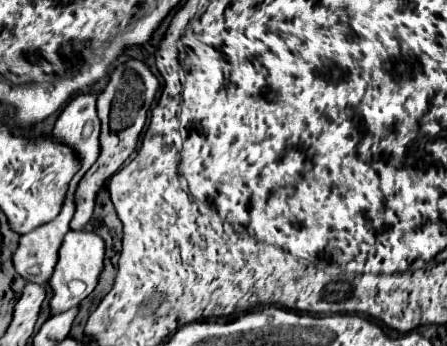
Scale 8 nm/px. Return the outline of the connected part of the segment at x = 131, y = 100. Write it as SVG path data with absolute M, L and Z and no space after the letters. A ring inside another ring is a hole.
M129 59L125 65L117 65L113 69L107 87L97 97L97 115L101 119L101 139L99 139L101 151L99 151L99 157L93 163L93 167L83 175L83 179L77 185L77 191L75 191L75 215L73 215L73 221L69 223L69 227L73 231L79 231L79 229L85 227L85 223L93 215L97 191L127 161L127 157L135 151L139 133L143 131L147 111L149 111L149 107L151 107L151 103L155 99L157 89L159 89L157 77L141 61Z

